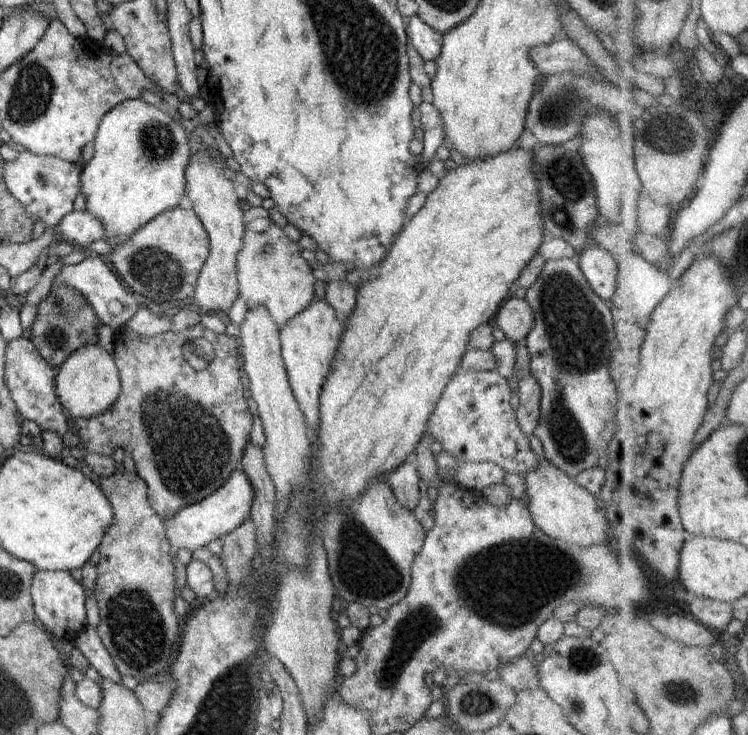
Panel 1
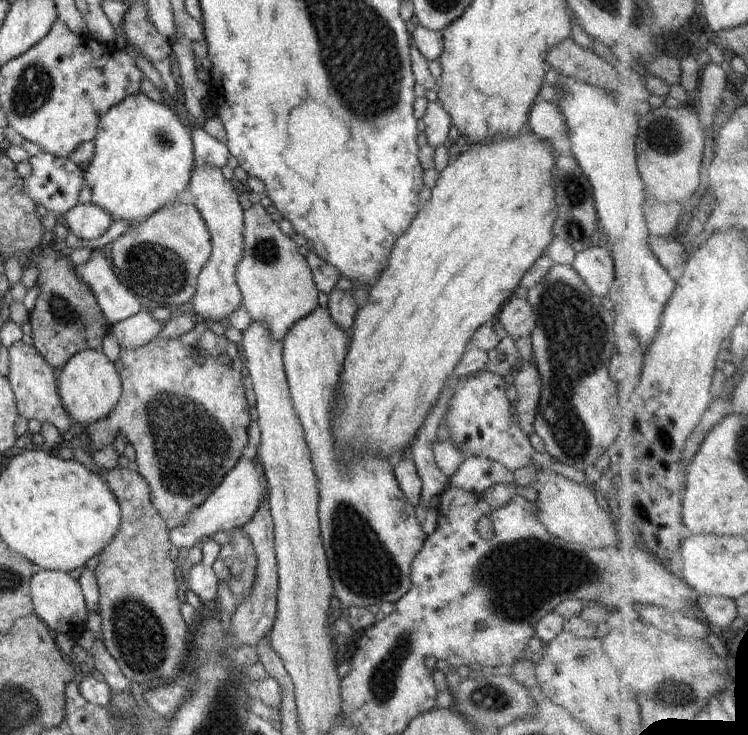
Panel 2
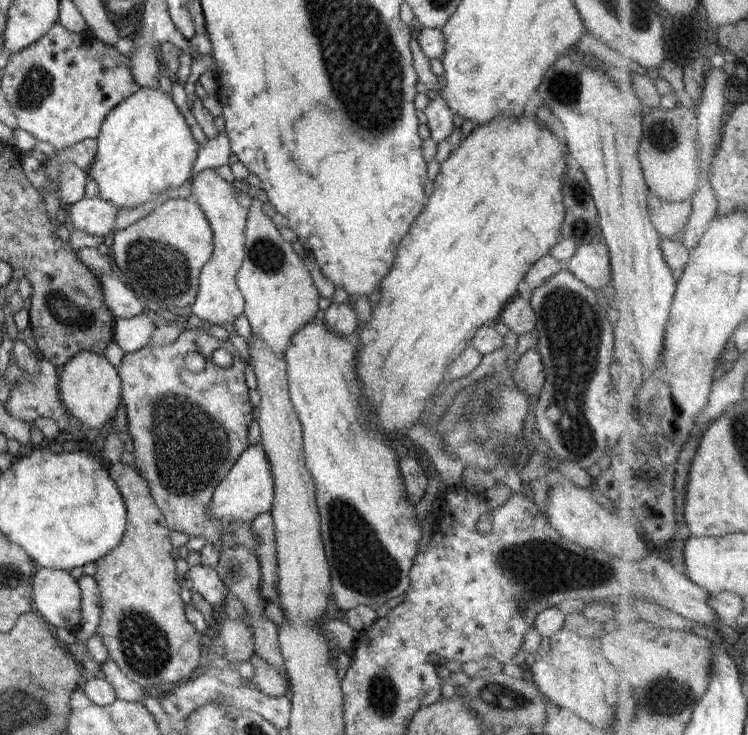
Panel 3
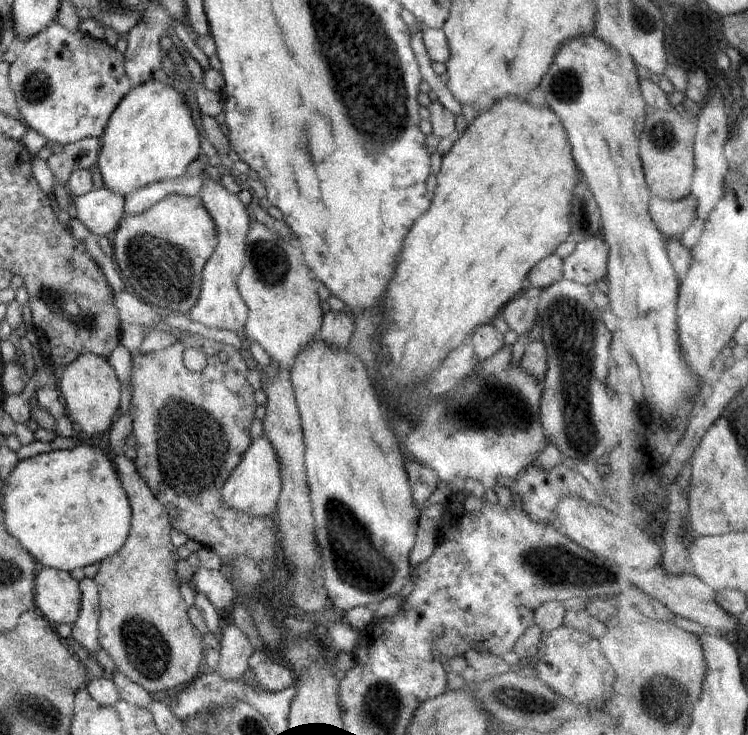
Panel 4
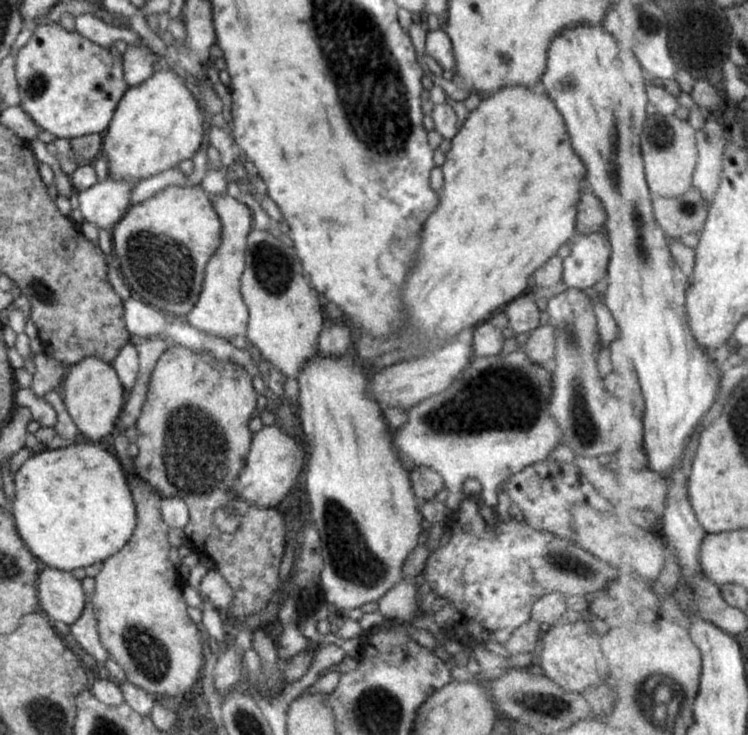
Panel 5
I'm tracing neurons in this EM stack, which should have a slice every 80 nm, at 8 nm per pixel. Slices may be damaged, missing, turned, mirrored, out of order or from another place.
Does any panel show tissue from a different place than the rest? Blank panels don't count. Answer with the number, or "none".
none

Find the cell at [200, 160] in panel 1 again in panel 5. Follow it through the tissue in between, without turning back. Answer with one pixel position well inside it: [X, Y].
[221, 312]

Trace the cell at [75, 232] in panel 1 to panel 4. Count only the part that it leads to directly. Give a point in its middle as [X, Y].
[100, 211]

